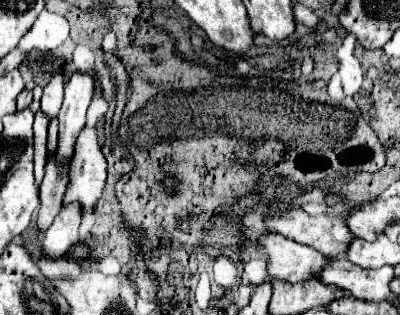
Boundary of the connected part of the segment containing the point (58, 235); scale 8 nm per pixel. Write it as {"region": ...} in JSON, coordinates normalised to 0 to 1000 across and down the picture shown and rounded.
{"region":[[[173,648],[168,660],[158,660],[103,756],[113,813],[133,825],[163,819],[178,800],[178,787],[198,768],[193,743],[198,705],[203,705],[203,660],[193,648]]]}

